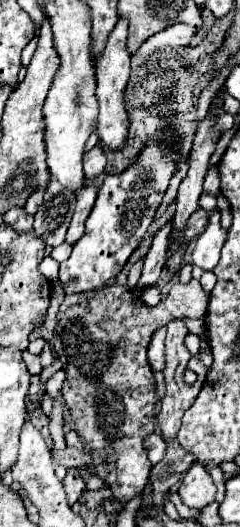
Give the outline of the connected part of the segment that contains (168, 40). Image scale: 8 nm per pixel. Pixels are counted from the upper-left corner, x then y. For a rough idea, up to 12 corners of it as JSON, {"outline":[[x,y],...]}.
{"outline":[[170,25],[150,37],[136,55],[150,57],[162,47],[188,47],[196,31]]}

